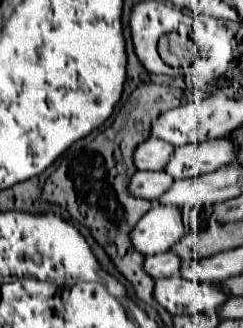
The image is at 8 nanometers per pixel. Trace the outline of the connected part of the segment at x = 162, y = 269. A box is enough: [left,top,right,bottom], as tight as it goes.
[144,251,182,279]

